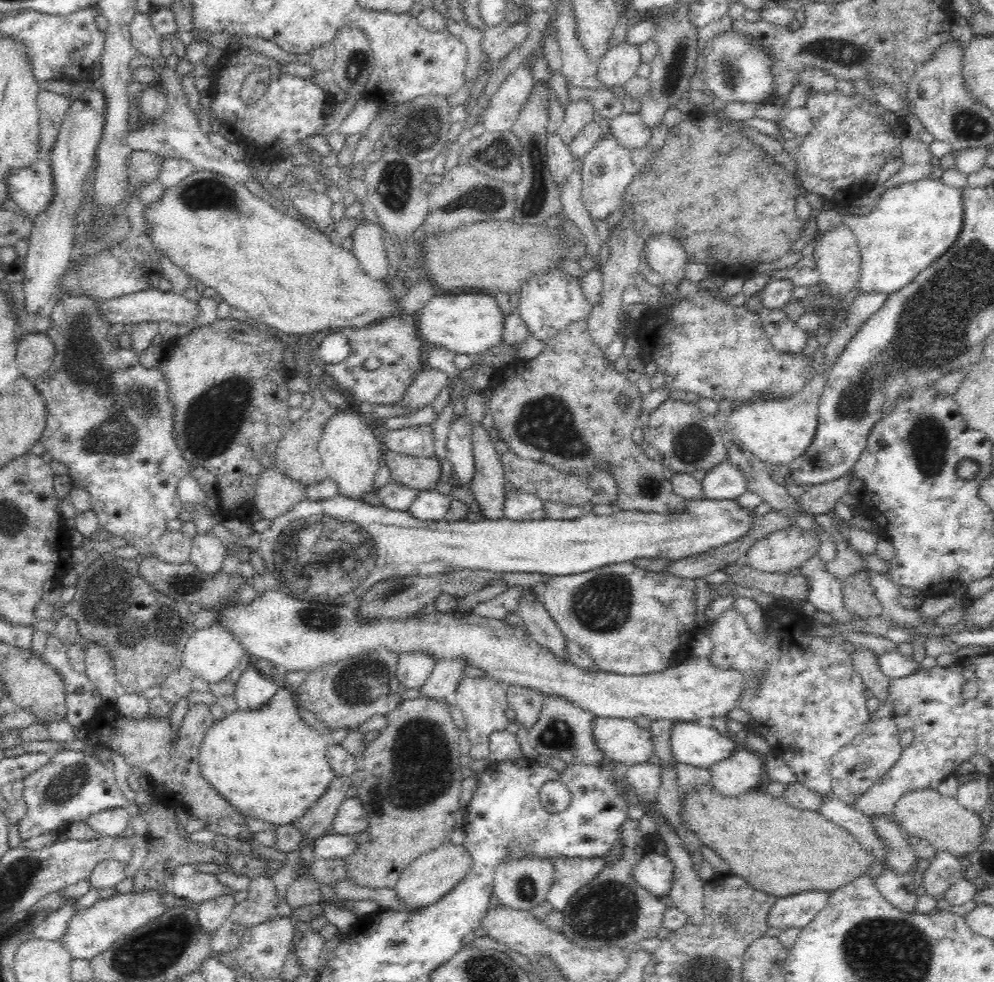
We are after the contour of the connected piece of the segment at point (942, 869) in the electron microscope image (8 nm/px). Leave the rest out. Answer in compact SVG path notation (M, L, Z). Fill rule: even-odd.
M936 852L936 856L929 860L930 866L923 873L923 886L926 894L936 898L944 897L954 882L967 874L966 863L962 857L950 852Z

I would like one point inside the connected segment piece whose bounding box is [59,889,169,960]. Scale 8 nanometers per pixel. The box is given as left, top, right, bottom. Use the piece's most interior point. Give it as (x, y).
(91, 931)

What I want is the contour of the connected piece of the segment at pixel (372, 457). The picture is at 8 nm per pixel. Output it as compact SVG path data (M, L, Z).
M349 408L338 411L323 429L317 449L328 476L337 482L339 495L363 501L363 497L373 491L376 470L382 464L383 447L379 431L362 414L356 416Z

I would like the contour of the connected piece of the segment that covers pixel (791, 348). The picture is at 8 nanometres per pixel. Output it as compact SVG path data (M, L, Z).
M762 307L757 312L762 328L776 350L782 350L790 355L802 353L808 339L808 331L800 329L796 325L796 320L790 319L782 309Z

